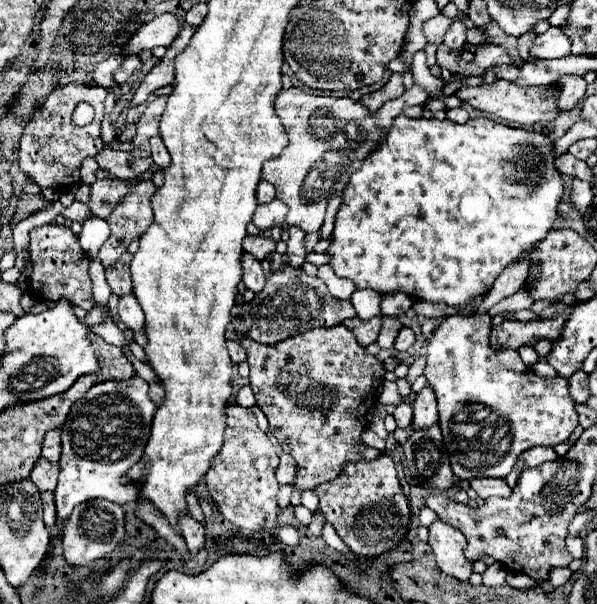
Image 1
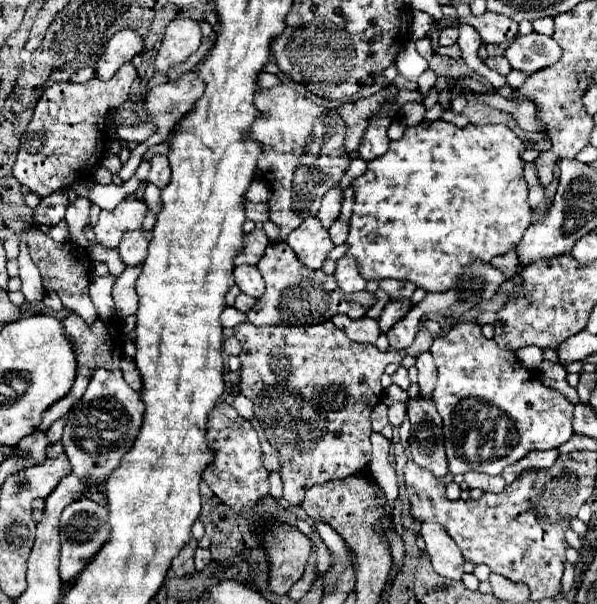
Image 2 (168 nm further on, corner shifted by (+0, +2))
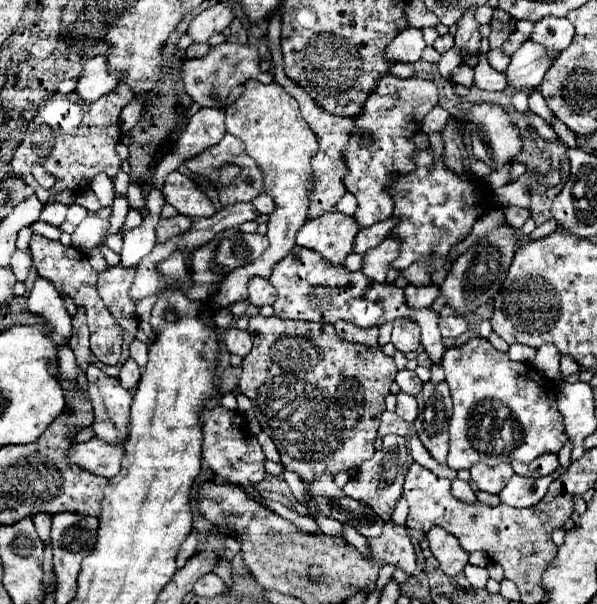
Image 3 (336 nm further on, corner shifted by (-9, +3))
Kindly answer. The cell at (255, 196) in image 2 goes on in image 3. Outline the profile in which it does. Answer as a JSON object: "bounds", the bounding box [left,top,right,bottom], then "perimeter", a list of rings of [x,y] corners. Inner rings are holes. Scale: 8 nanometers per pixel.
{"bounds":[252,193,274,215],"perimeter":[[[262,193],[262,195],[258,195],[254,201],[252,201],[252,205],[258,209],[258,213],[262,213],[262,215],[270,215],[272,211],[274,211],[274,201],[266,195],[266,193]]]}

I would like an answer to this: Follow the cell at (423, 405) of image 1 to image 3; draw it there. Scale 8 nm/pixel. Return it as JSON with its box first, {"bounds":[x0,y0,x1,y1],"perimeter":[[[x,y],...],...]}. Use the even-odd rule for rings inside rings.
{"bounds":[270,247,444,363],"perimeter":[[[294,247],[272,271],[270,283],[278,291],[274,309],[280,319],[302,319],[316,323],[334,323],[338,319],[352,321],[360,327],[380,327],[394,319],[412,319],[420,325],[422,345],[432,363],[442,361],[444,345],[438,331],[438,313],[432,309],[410,309],[406,305],[404,289],[394,283],[370,281],[362,271],[348,271],[342,265],[330,265],[320,253],[306,247]]]}

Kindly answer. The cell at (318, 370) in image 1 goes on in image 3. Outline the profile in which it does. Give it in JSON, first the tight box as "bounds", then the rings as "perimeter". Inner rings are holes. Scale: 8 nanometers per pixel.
{"bounds":[238,315,396,481],"perimeter":[[[256,315],[250,319],[250,327],[248,327],[248,333],[252,335],[252,341],[254,341],[254,347],[252,351],[244,357],[242,361],[242,375],[240,375],[240,383],[238,383],[238,389],[242,395],[246,395],[252,405],[254,405],[254,417],[258,419],[260,427],[264,433],[270,435],[270,439],[274,441],[276,449],[280,451],[280,459],[282,463],[292,469],[294,473],[298,473],[304,481],[306,479],[314,479],[318,477],[318,473],[322,473],[322,469],[326,471],[332,471],[334,475],[338,471],[344,471],[344,469],[358,469],[358,465],[362,461],[366,461],[368,457],[374,455],[374,439],[378,435],[378,427],[380,427],[380,417],[382,413],[386,411],[384,407],[384,399],[386,395],[390,393],[390,383],[394,381],[396,377],[396,365],[394,365],[394,359],[384,355],[384,351],[380,347],[366,347],[366,345],[358,345],[358,343],[348,343],[348,341],[342,341],[336,331],[334,331],[334,325],[328,325],[328,323],[310,323],[310,321],[284,321],[280,317],[262,317],[262,315]]]}

